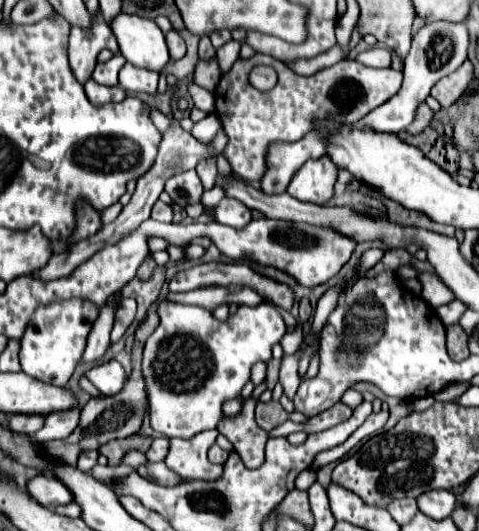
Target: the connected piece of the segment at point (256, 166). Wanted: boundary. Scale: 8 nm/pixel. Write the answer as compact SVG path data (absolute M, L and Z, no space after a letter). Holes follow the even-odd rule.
M256 53L250 59L240 59L218 83L216 91L216 115L222 121L222 129L228 137L224 157L232 167L232 173L248 183L258 183L268 171L268 147L274 141L294 143L314 129L316 121L354 123L366 113L388 101L402 87L402 71L396 69L372 69L354 59L344 59L314 75L296 75L286 63L272 59L270 55ZM256 65L270 65L278 73L278 83L270 91L258 91L248 83L248 73Z

